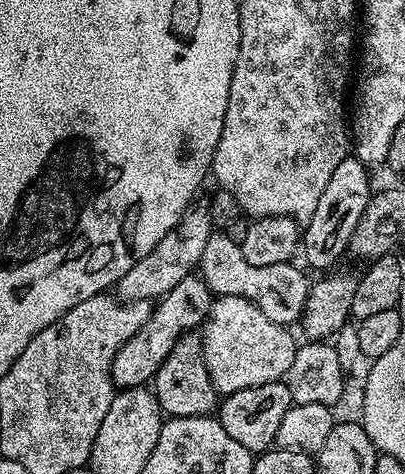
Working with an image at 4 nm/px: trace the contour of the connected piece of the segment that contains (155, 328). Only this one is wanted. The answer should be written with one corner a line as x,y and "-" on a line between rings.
198,275
181,279
177,287
173,287
159,298
147,322
119,348
113,359
111,381
115,384
116,390
138,389
154,382
161,363
165,363
169,351
173,351
173,343
177,343
177,339
184,333
198,330
206,321
212,300
211,288

